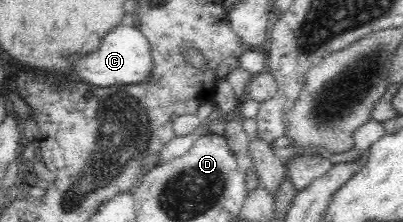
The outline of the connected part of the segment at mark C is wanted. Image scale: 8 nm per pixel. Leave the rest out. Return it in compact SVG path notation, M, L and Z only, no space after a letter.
M119 24L103 35L103 39L101 39L101 43L95 51L89 51L87 55L75 59L75 65L69 64L73 66L77 77L83 79L83 81L87 81L90 85L96 87L107 87L107 85L113 86L116 84L143 84L146 81L145 79L149 77L151 63L151 48L149 48L147 38L134 26Z

